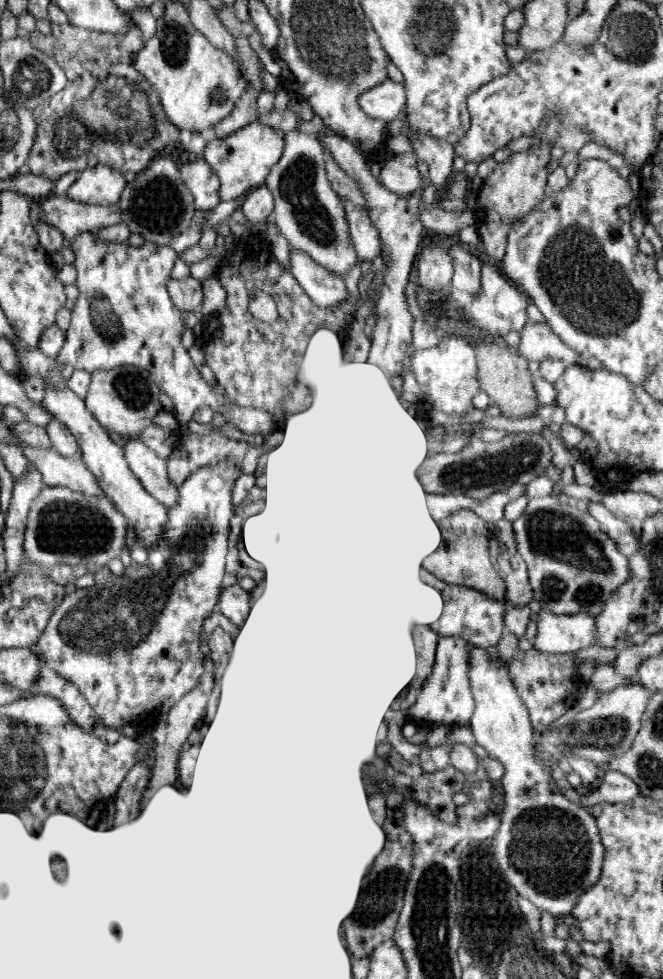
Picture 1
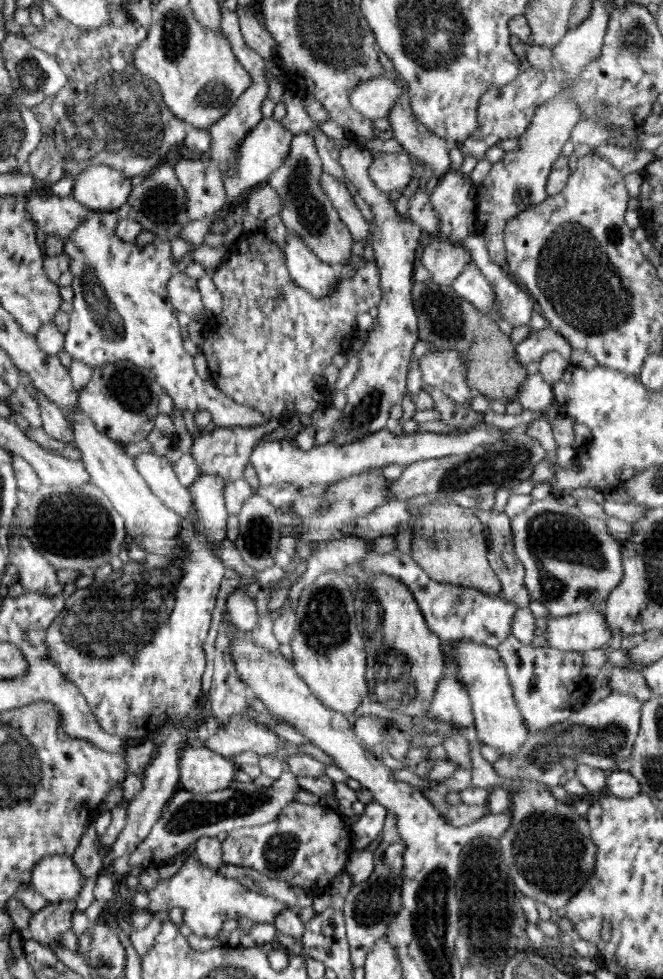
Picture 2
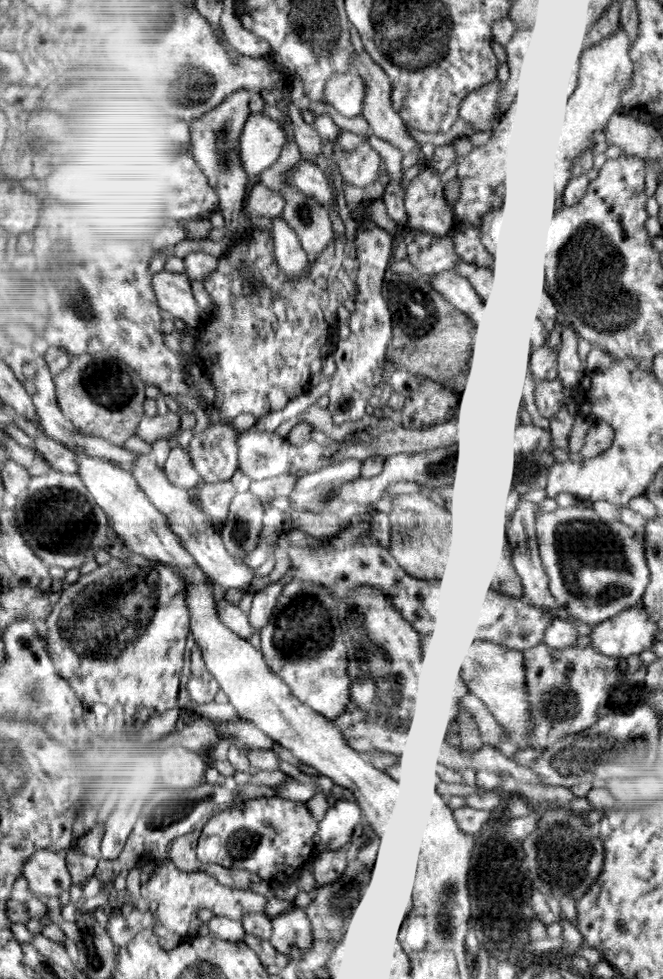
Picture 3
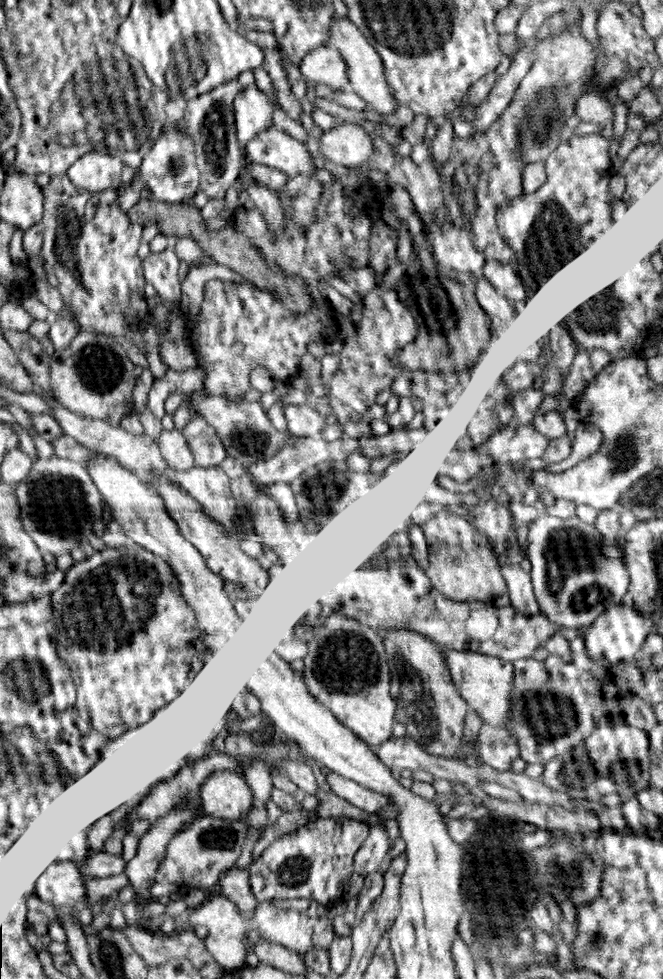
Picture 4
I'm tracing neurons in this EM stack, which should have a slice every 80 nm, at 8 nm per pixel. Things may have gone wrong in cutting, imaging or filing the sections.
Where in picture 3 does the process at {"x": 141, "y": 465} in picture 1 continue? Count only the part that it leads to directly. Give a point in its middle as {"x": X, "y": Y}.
{"x": 198, "y": 537}

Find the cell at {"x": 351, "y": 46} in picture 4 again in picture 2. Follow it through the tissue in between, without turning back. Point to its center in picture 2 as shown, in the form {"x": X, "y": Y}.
{"x": 416, "y": 139}

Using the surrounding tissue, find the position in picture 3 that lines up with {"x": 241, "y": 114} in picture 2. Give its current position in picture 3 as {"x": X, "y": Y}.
{"x": 226, "y": 111}

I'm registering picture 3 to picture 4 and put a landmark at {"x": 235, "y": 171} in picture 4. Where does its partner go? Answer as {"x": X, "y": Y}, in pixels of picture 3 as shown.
{"x": 250, "y": 194}

